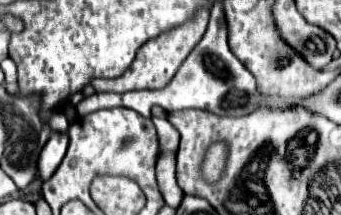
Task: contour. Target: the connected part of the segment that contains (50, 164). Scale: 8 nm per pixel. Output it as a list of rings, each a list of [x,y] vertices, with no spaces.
[[[53,133],[51,139],[47,141],[47,145],[41,151],[39,157],[39,177],[45,181],[49,179],[55,169],[61,165],[65,153],[67,153],[67,145],[69,145],[69,137],[65,133]]]

